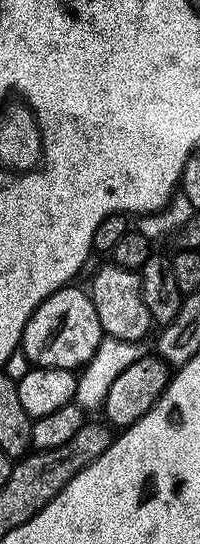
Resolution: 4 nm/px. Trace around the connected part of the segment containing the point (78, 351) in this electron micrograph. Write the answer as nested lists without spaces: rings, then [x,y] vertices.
[[[66,286],[55,294],[51,294],[36,308],[27,322],[25,332],[21,335],[20,351],[30,365],[39,368],[80,369],[99,350],[99,342],[103,338],[99,314],[95,314],[95,306],[91,302],[88,291],[84,287]]]

